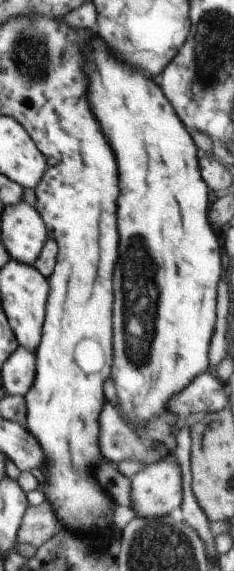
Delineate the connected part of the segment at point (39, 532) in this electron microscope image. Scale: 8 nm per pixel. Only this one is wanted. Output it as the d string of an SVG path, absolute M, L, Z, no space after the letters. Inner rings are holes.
M48 500L38 506L30 505L19 528L18 543L32 544L38 548L49 541L60 527Z

